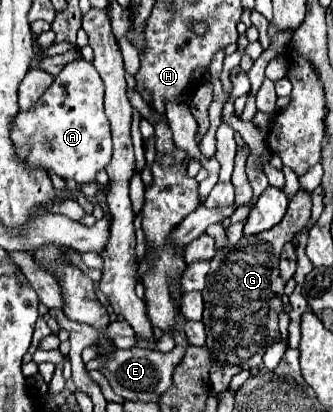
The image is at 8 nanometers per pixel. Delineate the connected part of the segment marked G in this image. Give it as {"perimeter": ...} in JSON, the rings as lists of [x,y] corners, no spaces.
{"perimeter":[[[298,190],[288,204],[282,222],[266,232],[242,236],[236,246],[224,246],[210,260],[206,288],[202,290],[206,312],[206,348],[210,352],[210,384],[216,394],[224,392],[230,378],[242,370],[256,372],[262,366],[262,356],[268,346],[280,340],[278,314],[282,312],[282,296],[286,282],[280,276],[280,256],[284,244],[294,238],[310,220],[312,194]]]}

